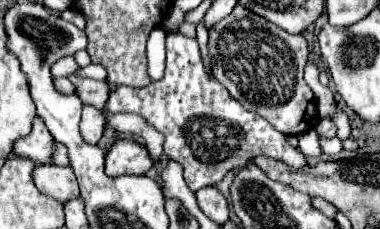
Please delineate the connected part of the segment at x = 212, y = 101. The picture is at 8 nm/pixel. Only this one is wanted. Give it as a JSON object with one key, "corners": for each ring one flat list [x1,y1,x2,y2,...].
{"corners":[[168,33,166,37,166,73,160,81,152,81,142,89,114,87,110,89,106,107,104,137,118,139,118,131,108,125,108,115,136,113,158,133,164,135,164,153,168,159,178,161,184,167,184,179,192,191,200,187,216,185,226,171,246,165,254,155,266,155,278,159,294,169,308,167,306,157,298,147,288,143,288,137,276,131,266,119,246,111,236,99,230,97,220,81,208,75,202,53,196,39,180,33]]}

